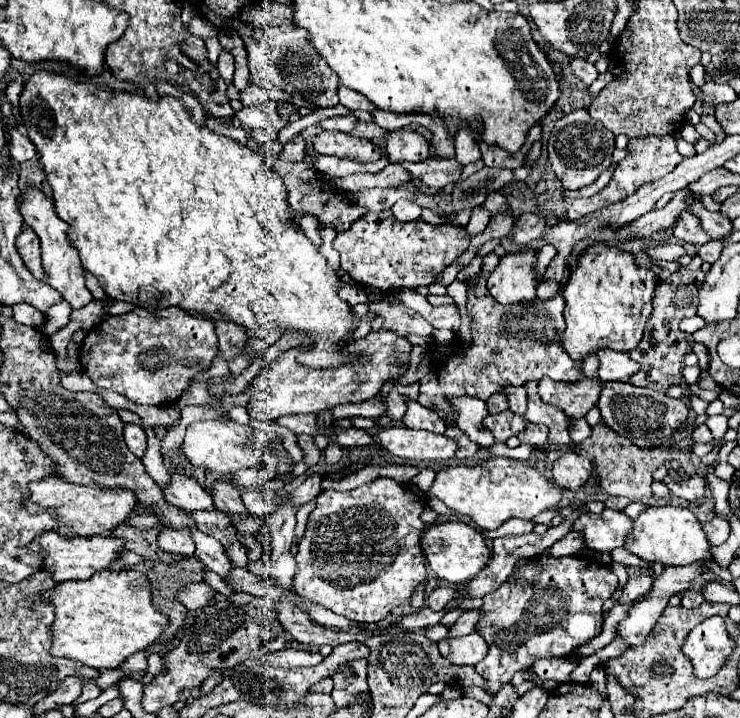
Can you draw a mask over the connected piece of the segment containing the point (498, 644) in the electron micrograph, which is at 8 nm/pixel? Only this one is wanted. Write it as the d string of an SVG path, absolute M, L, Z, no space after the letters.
M540 554L540 556L536 556L536 558L530 558L530 560L520 560L518 564L516 564L516 568L518 568L518 574L514 576L510 576L496 592L492 592L492 594L486 594L484 596L484 606L482 606L482 612L486 612L486 616L482 618L482 624L478 624L478 632L486 638L486 642L488 642L488 654L486 654L486 658L482 660L482 662L478 662L478 672L488 680L488 684L486 684L486 688L490 690L490 692L496 692L504 682L510 682L512 680L512 676L514 676L514 672L518 672L518 670L526 670L526 668L530 668L532 666L532 662L534 660L538 660L538 658L556 658L556 656L566 656L566 654L570 654L574 648L578 648L580 644L586 644L588 640L592 640L594 636L598 636L600 632L602 632L602 604L612 596L612 592L616 590L616 586L618 586L618 578L612 574L612 570L610 568L606 568L606 566L602 566L600 562L596 562L596 560L592 560L592 558L574 558L574 556L564 556L564 558L552 558L552 556L548 556L548 554Z

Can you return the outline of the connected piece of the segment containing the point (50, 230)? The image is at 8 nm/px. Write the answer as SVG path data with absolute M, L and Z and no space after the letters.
M26 186L24 192L20 194L18 200L18 208L20 214L24 218L24 224L30 226L38 238L40 238L40 246L42 246L42 266L46 270L48 284L52 288L56 288L62 298L72 306L72 308L82 308L92 300L90 290L84 286L84 276L82 276L82 264L80 264L80 254L78 248L72 246L72 242L68 240L68 230L70 224L66 224L64 220L60 220L60 216L54 210L54 202L50 196L44 194L44 190L40 190L38 186Z

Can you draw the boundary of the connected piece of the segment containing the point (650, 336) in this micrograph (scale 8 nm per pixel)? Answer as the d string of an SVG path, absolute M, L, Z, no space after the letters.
M694 256L688 266L682 266L678 272L674 272L666 280L660 280L658 292L654 294L654 312L644 330L644 338L634 350L628 352L632 360L638 360L642 364L640 372L632 374L632 378L628 380L630 384L648 386L648 388L666 392L670 386L682 382L682 364L686 354L692 352L692 342L686 338L684 332L680 332L678 326L684 318L696 316L698 290L702 288L702 280L708 270L710 270L710 264L704 262L700 256Z

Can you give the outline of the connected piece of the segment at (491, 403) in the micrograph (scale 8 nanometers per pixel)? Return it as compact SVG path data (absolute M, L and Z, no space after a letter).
M498 392L498 394L490 396L490 398L486 400L486 404L488 404L488 412L490 412L490 414L494 414L494 412L502 412L502 410L506 410L506 408L508 408L504 392Z

